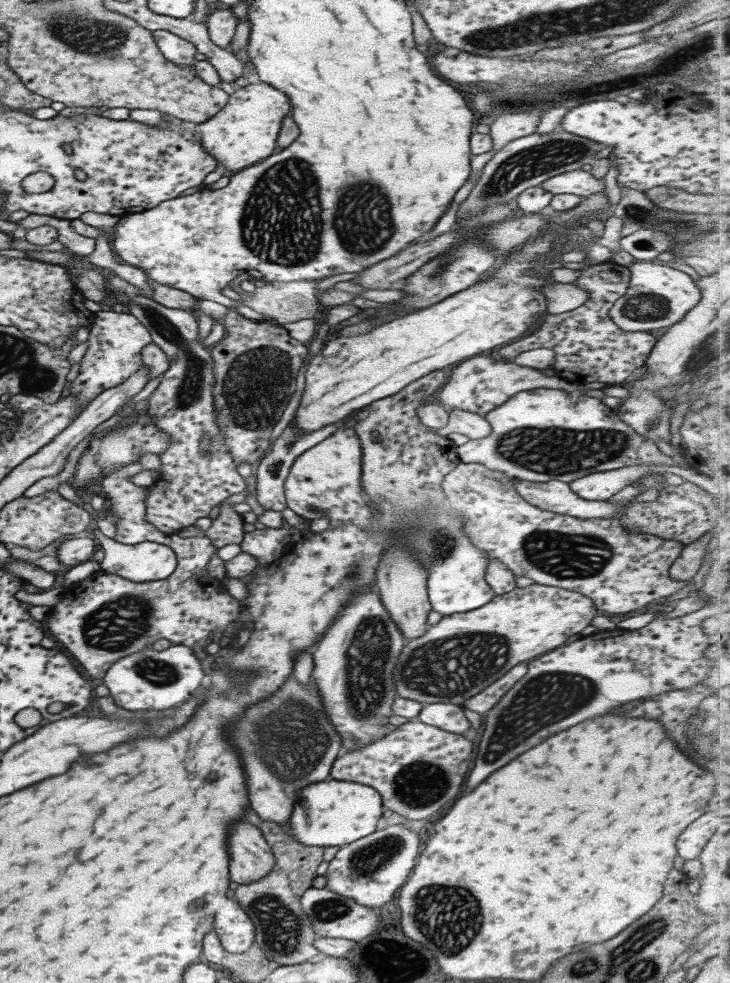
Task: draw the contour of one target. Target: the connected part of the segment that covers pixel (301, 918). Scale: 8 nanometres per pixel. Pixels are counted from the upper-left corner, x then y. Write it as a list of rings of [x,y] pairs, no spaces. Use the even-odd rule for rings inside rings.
[[[259,822],[259,830],[273,853],[275,868],[258,881],[237,885],[233,890],[234,898],[237,898],[235,901],[251,919],[254,942],[262,950],[265,959],[281,966],[299,964],[313,958],[316,960],[321,952],[313,946],[313,940],[319,937],[315,935],[305,913],[300,909],[299,899],[300,894],[311,887],[311,879],[317,876],[315,870],[322,862],[324,847],[295,843],[295,839],[285,828],[273,822]]]

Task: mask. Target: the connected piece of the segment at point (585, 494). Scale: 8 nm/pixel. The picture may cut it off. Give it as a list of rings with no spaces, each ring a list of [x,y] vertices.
[[[649,465],[628,466],[586,474],[568,482],[571,492],[579,498],[590,501],[606,501],[613,494],[641,478],[644,474],[657,471]]]

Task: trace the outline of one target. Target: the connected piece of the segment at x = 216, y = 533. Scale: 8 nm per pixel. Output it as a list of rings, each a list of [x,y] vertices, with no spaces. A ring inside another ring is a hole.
[[[221,503],[217,517],[211,521],[209,528],[204,530],[213,547],[221,548],[226,544],[240,544],[244,531],[241,515],[235,512],[232,504]]]

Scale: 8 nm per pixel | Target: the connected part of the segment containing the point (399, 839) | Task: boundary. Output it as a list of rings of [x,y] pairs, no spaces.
[[[395,824],[377,830],[338,848],[324,875],[324,888],[354,900],[359,906],[379,909],[393,898],[395,890],[400,888],[409,872],[413,870],[417,850],[419,850],[418,836],[405,826]]]

